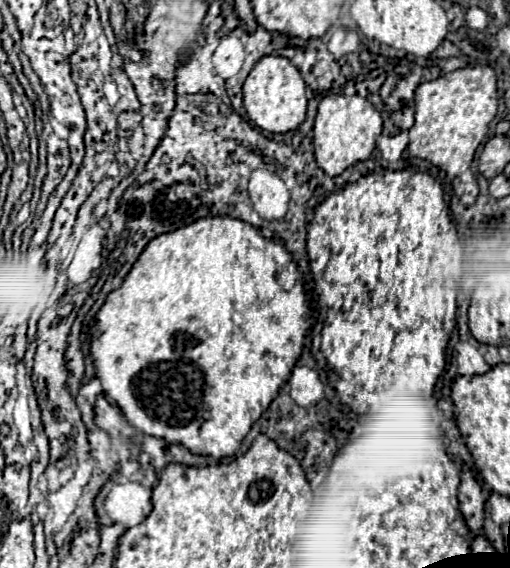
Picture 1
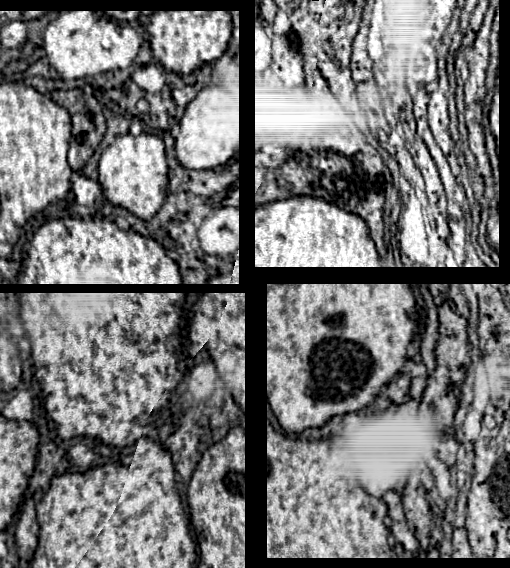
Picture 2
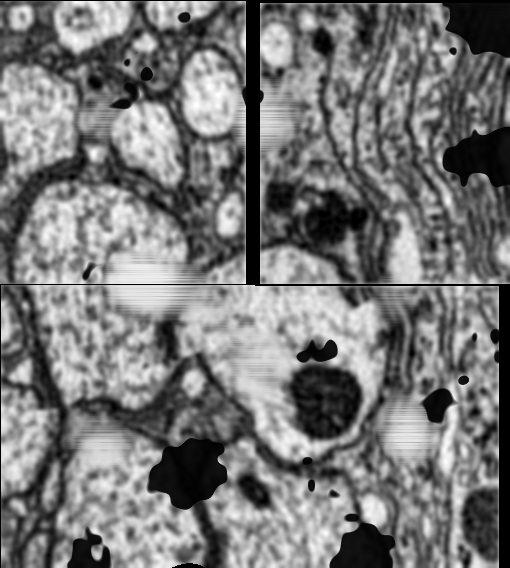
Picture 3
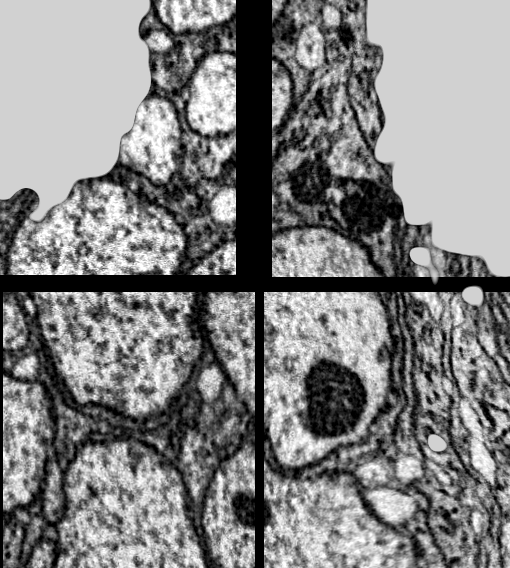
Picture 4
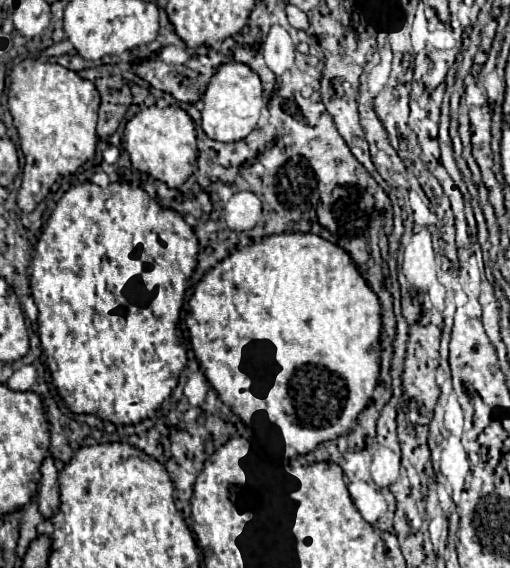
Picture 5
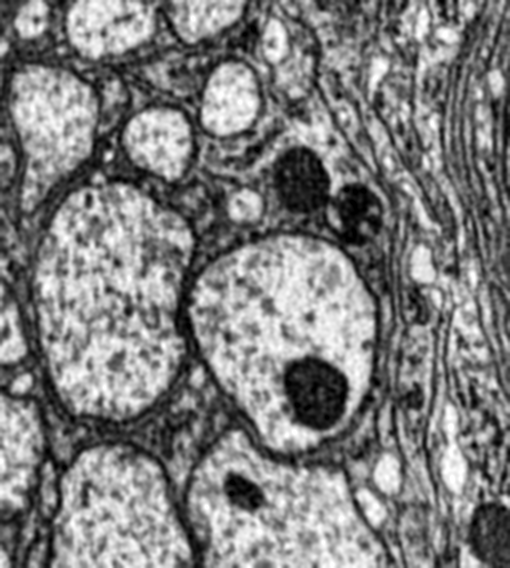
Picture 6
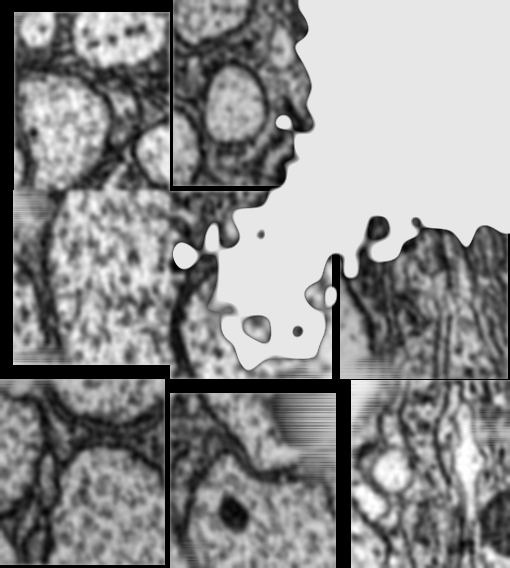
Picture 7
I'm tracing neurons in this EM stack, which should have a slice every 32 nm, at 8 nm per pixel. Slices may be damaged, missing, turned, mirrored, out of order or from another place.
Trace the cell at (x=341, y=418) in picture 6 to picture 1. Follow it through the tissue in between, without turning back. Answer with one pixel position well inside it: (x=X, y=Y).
(x=195, y=336)

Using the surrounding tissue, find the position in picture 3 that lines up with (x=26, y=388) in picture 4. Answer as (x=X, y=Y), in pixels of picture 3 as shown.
(x=17, y=394)

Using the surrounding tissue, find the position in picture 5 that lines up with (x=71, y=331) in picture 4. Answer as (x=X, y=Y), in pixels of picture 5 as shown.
(x=69, y=338)

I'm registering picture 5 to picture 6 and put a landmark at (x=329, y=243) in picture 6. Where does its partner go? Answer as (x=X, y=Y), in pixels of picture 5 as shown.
(x=322, y=241)

